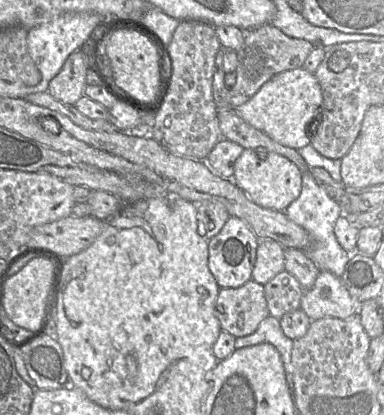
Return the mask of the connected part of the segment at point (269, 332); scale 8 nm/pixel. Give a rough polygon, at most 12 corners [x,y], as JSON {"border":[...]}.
{"border":[[268,315],[257,330],[235,338],[234,348],[272,344],[280,353],[293,395],[293,340]]}

